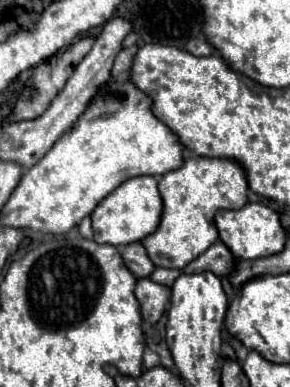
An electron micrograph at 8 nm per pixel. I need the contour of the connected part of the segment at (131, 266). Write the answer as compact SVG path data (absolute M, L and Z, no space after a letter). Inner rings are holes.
M140 242L134 244L126 244L120 248L120 256L126 264L126 268L136 276L136 278L148 278L150 272L154 270L154 264L150 262L150 258L146 256L146 250Z

